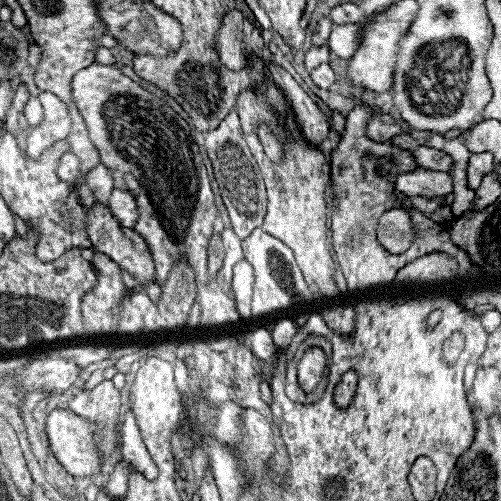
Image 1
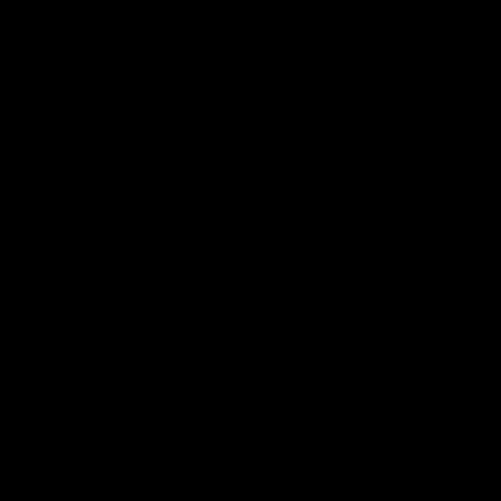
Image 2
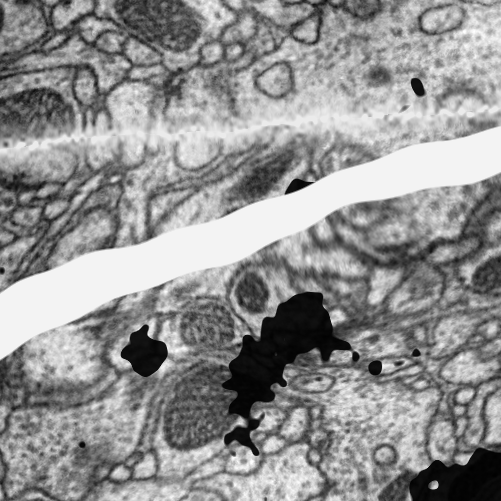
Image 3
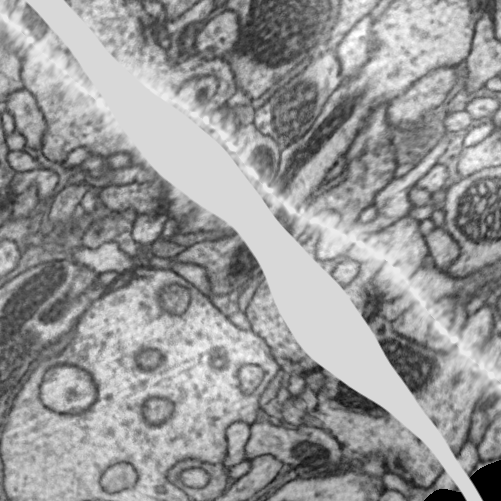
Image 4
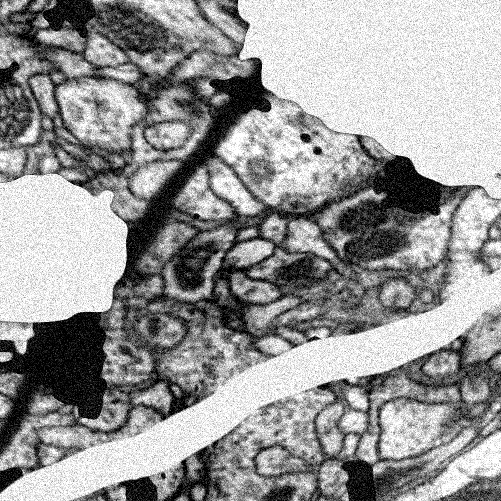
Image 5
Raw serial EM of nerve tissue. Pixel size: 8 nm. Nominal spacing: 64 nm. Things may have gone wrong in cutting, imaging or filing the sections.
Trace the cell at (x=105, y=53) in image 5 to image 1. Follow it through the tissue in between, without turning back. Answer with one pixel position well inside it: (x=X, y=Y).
(x=489, y=189)

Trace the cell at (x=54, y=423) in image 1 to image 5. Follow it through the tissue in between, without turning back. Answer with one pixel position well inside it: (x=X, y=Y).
(x=411, y=428)

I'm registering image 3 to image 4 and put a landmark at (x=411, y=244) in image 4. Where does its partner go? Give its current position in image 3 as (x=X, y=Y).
(x=113, y=113)

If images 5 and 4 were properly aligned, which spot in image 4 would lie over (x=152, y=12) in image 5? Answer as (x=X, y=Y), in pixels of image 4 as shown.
(x=359, y=413)

